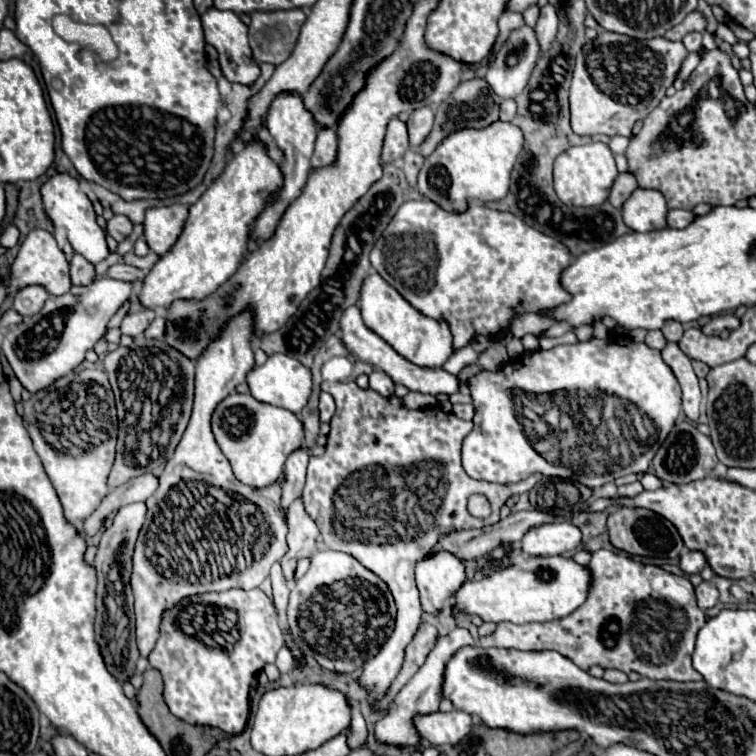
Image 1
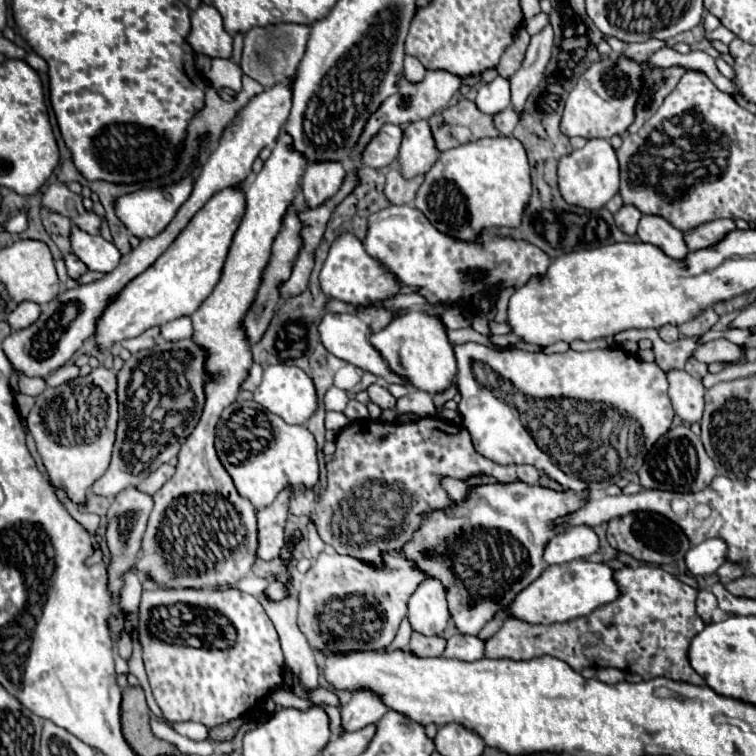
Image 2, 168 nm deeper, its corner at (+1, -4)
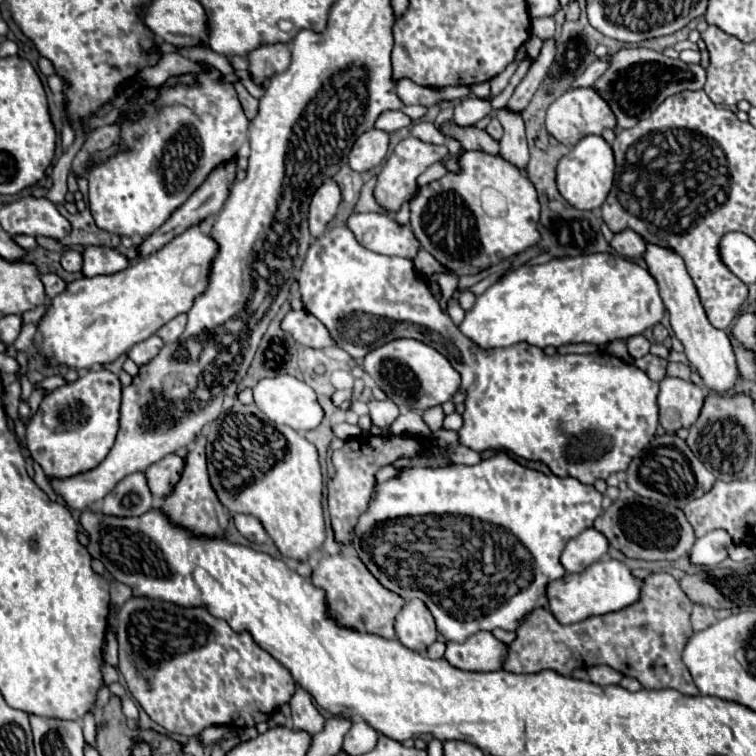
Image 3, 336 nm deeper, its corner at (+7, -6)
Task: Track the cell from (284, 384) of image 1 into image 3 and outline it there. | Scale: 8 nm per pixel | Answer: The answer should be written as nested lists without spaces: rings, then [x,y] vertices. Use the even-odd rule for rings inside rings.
[[[279,375],[273,379],[261,379],[255,387],[253,387],[253,395],[255,395],[255,405],[273,421],[273,423],[281,423],[281,425],[289,425],[295,431],[309,431],[315,429],[321,421],[323,421],[323,409],[317,403],[315,391],[305,385],[303,381],[291,377],[291,375]]]

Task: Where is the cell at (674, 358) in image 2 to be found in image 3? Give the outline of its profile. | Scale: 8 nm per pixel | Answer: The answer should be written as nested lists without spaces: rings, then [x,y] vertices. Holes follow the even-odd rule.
[[[645,355],[641,359],[635,359],[633,361],[635,367],[639,367],[641,371],[647,373],[647,377],[651,377],[653,381],[661,381],[665,377],[665,367],[667,367],[667,361],[657,357],[657,355]]]

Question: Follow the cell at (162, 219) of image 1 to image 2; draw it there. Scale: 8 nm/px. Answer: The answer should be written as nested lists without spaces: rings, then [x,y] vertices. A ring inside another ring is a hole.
[[[183,179],[179,183],[173,183],[169,187],[161,187],[161,189],[143,189],[125,197],[119,197],[115,203],[117,209],[117,217],[123,221],[123,225],[139,239],[151,239],[157,237],[175,217],[175,213],[179,211],[179,207],[187,201],[189,193],[193,189],[193,179]]]

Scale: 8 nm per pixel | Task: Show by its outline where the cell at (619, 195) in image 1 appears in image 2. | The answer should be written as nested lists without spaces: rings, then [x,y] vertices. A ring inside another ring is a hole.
[[[621,205],[621,209],[613,215],[617,227],[627,233],[627,235],[635,235],[637,223],[641,219],[641,211],[635,205]]]

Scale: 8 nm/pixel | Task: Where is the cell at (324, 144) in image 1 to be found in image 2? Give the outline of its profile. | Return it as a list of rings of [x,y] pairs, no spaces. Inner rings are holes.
[[[313,161],[309,163],[301,189],[309,207],[321,205],[325,199],[337,193],[345,179],[345,169],[339,161]]]

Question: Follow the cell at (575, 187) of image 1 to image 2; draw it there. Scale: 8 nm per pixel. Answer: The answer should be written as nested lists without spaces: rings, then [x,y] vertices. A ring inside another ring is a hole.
[[[589,139],[583,149],[561,157],[559,161],[559,191],[569,205],[583,209],[603,207],[619,191],[619,163],[613,147],[605,139]]]

